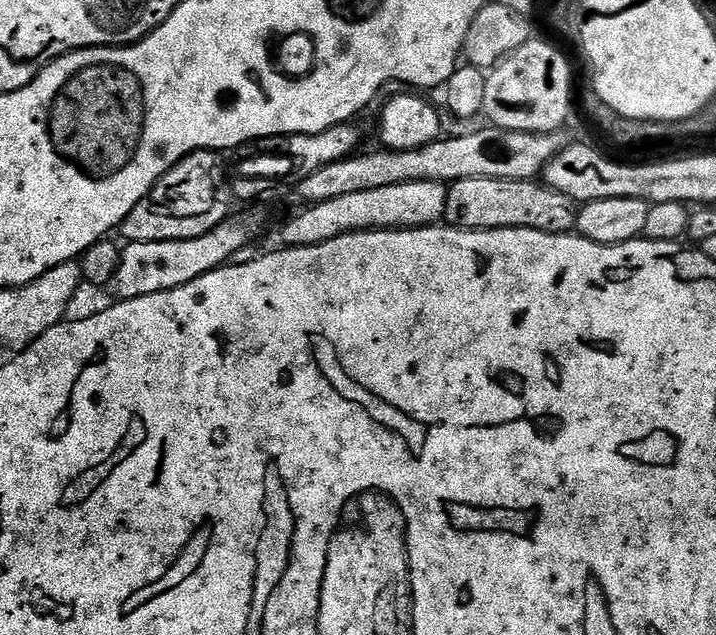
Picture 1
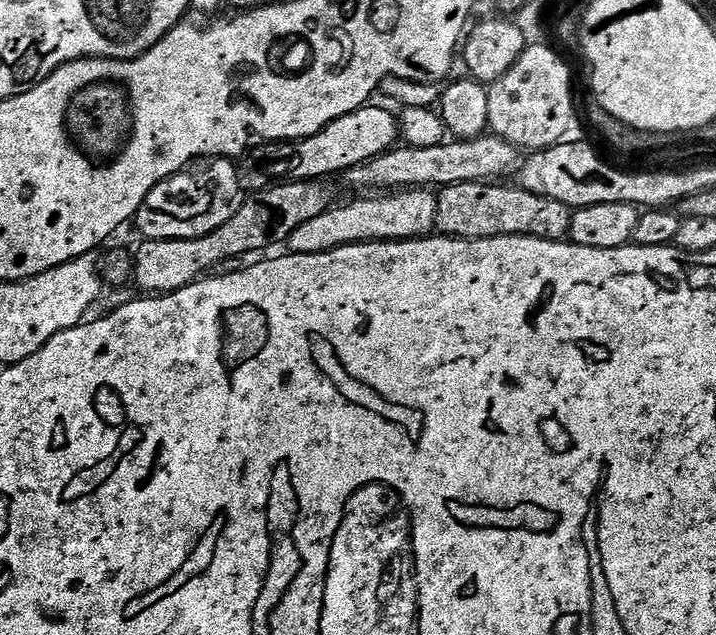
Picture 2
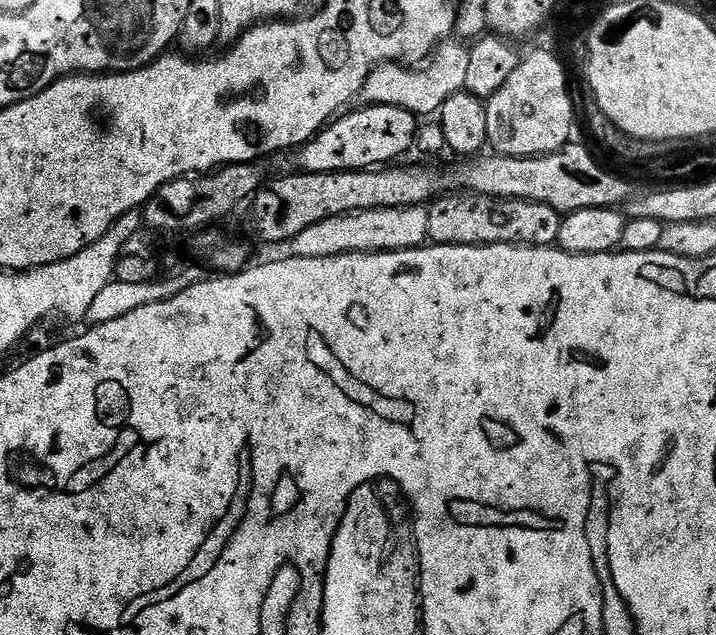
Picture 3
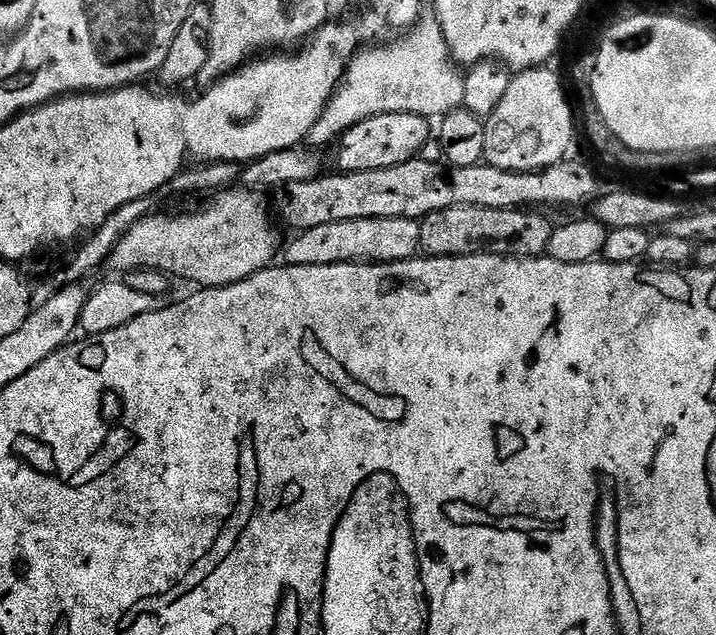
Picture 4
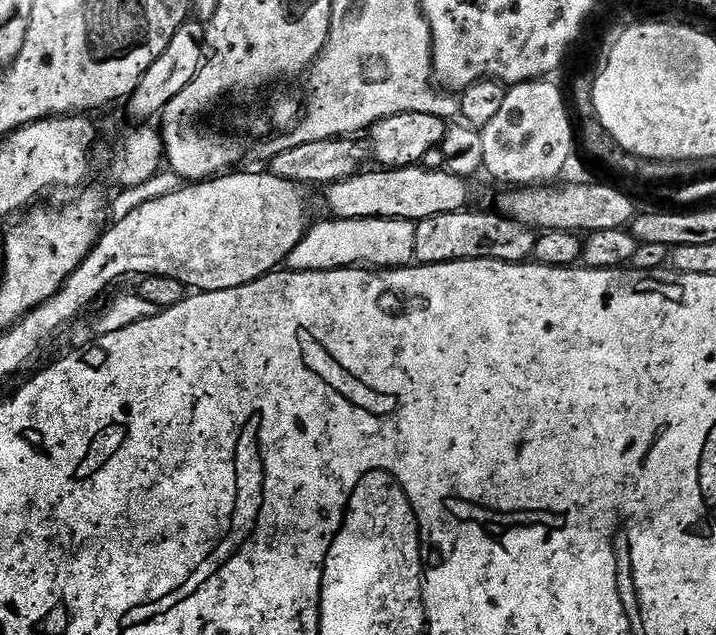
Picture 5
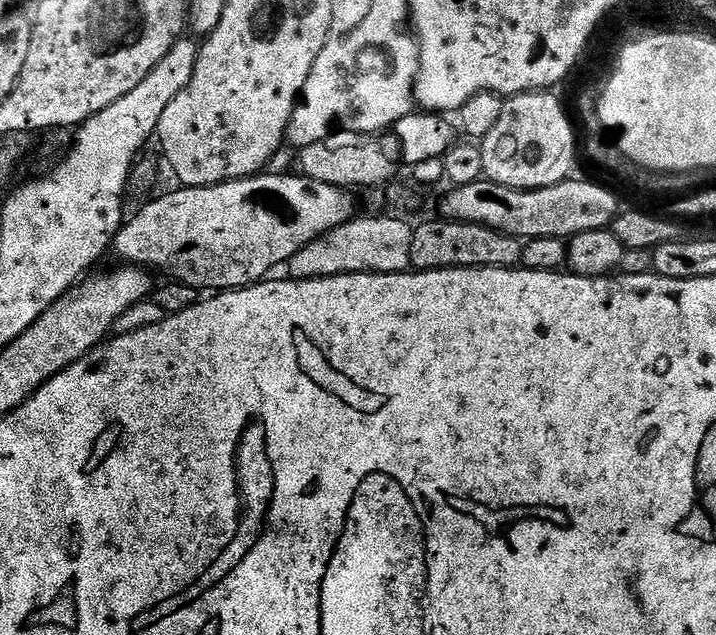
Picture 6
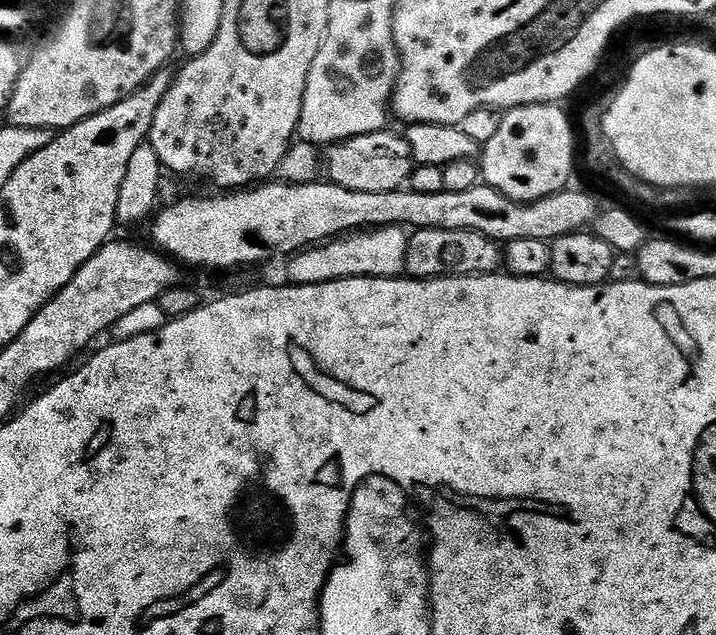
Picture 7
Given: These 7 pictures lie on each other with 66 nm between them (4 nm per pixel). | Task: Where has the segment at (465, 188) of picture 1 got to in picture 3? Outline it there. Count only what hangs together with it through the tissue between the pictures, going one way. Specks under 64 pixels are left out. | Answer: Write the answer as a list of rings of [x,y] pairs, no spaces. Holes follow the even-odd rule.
[[[449,192],[427,205],[430,218],[429,241],[433,244],[486,246],[487,244],[530,244],[551,248],[556,244],[564,216],[546,202],[526,202],[518,198],[494,198],[473,192]]]

